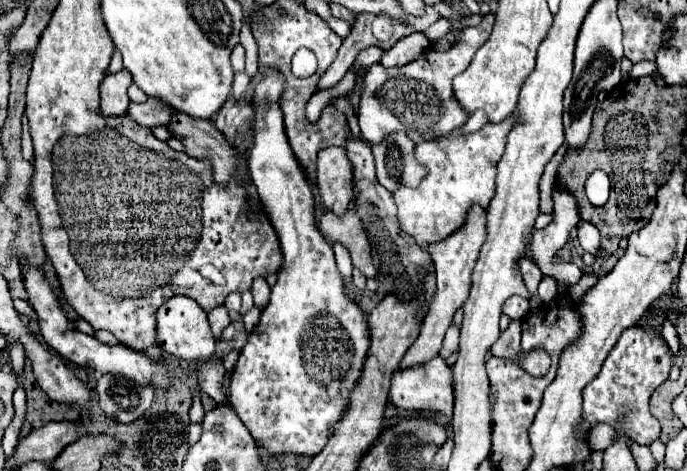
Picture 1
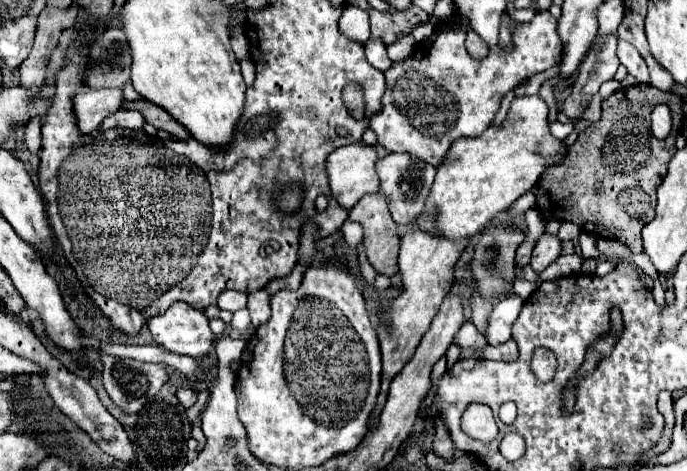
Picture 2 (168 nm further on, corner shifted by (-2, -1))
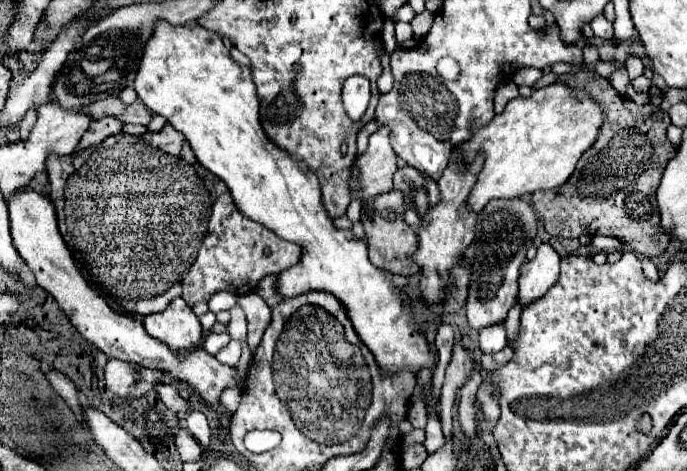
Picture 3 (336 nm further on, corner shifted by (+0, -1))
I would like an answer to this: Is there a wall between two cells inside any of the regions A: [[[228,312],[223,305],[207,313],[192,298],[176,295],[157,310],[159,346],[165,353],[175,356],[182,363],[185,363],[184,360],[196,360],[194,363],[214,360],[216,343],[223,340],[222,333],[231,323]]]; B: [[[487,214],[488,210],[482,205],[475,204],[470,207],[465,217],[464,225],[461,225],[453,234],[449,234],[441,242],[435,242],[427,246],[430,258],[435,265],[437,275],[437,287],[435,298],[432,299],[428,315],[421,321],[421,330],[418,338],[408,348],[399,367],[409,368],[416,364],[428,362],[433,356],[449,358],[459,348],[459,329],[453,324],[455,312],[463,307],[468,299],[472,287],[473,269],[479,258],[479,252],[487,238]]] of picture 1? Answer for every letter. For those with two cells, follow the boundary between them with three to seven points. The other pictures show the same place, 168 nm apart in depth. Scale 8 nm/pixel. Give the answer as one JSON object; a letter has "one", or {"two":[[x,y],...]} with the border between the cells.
{"A":{"two":[[208,313],[207,320],[216,342]]},"B":{"two":[[452,323],[445,331],[439,354]]}}

